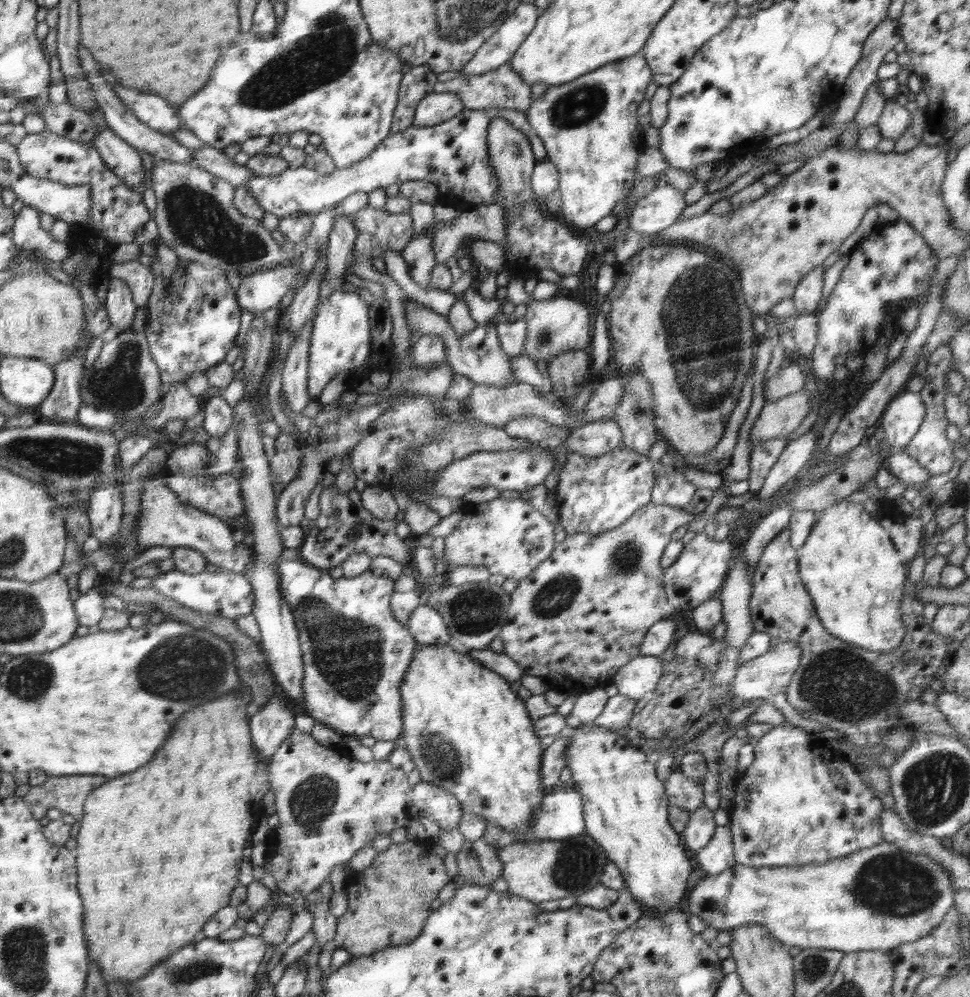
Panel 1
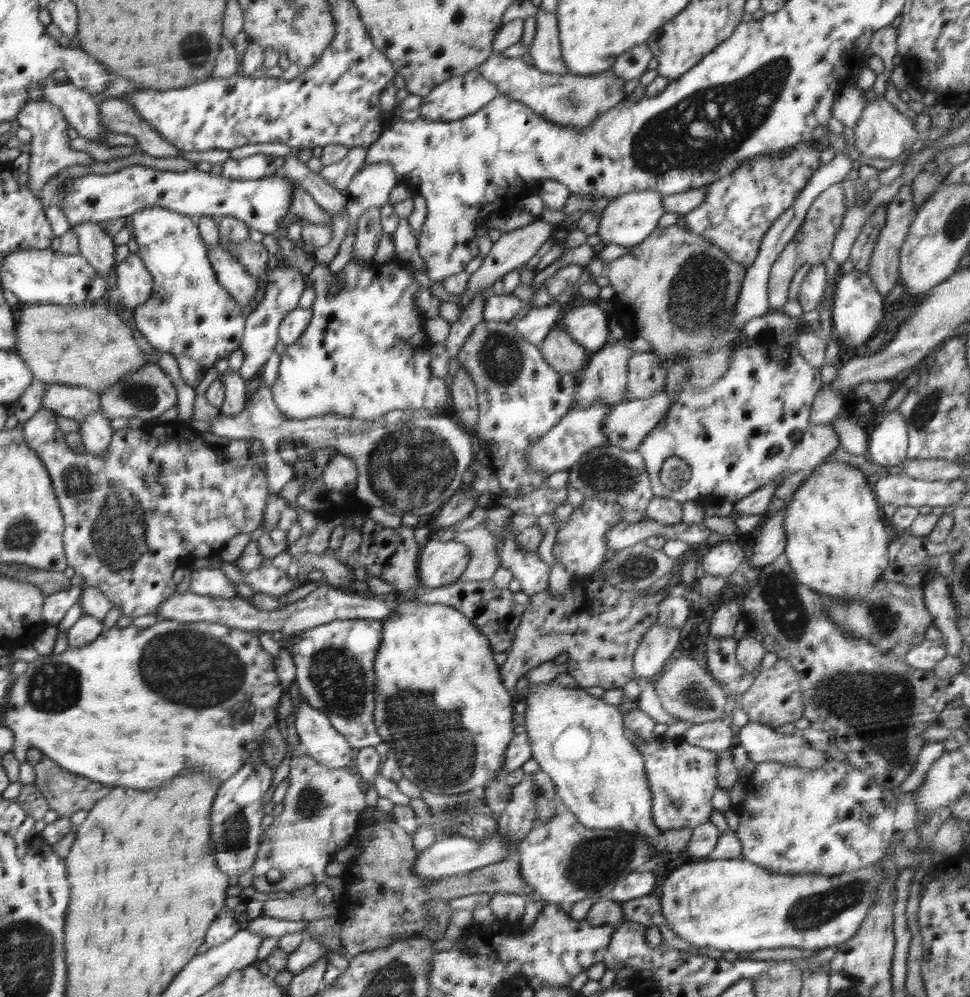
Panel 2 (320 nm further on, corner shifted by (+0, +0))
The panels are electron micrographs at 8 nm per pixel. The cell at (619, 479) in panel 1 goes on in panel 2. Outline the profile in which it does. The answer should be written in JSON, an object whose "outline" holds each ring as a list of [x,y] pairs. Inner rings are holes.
{"outline":[[[584,498],[582,505],[574,508],[573,513],[566,519],[567,523],[556,534],[555,543],[552,546],[555,562],[560,563],[573,579],[587,577],[598,570],[608,552],[605,534],[610,527],[620,523],[619,514],[622,511],[626,511],[626,509],[618,503]]]}

